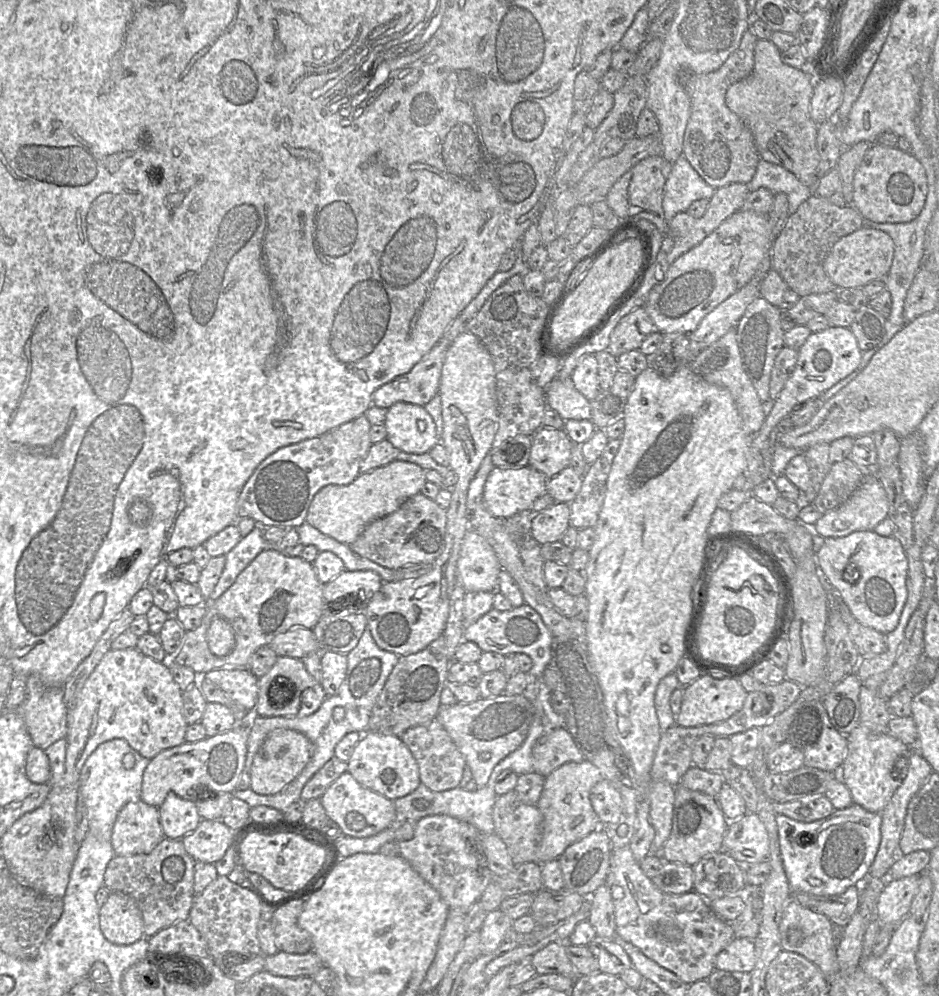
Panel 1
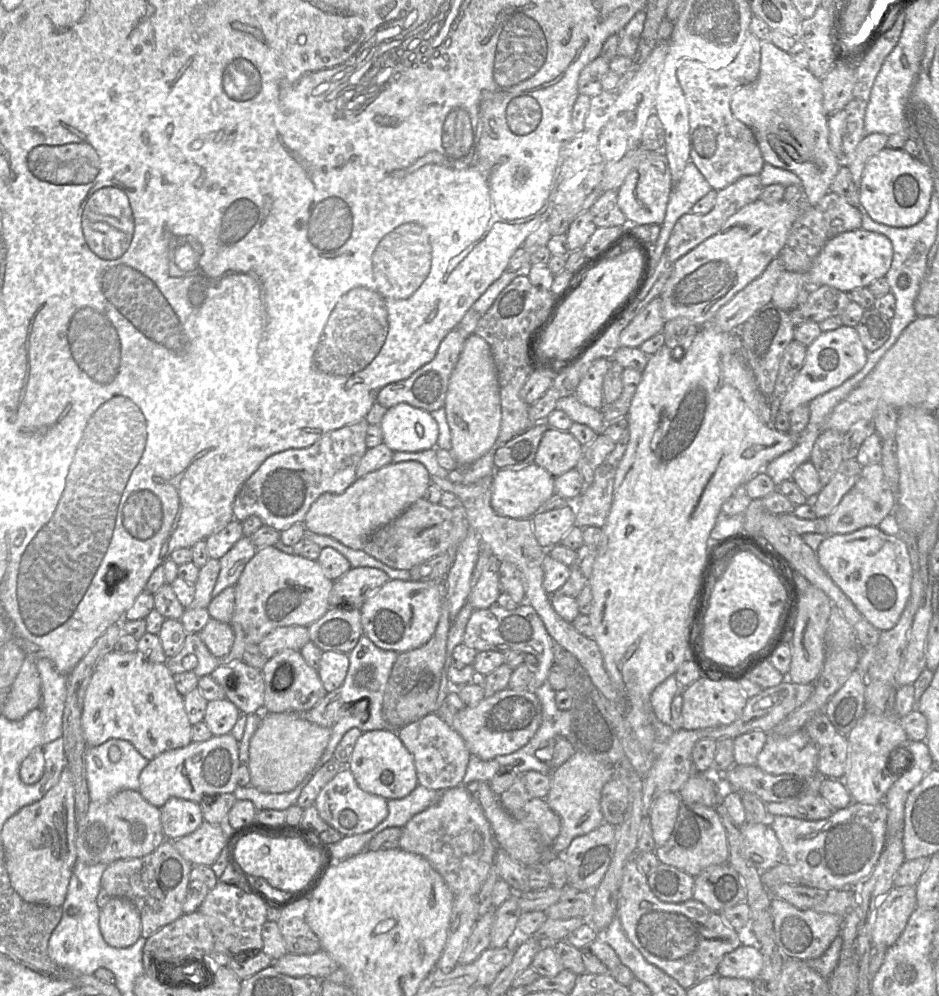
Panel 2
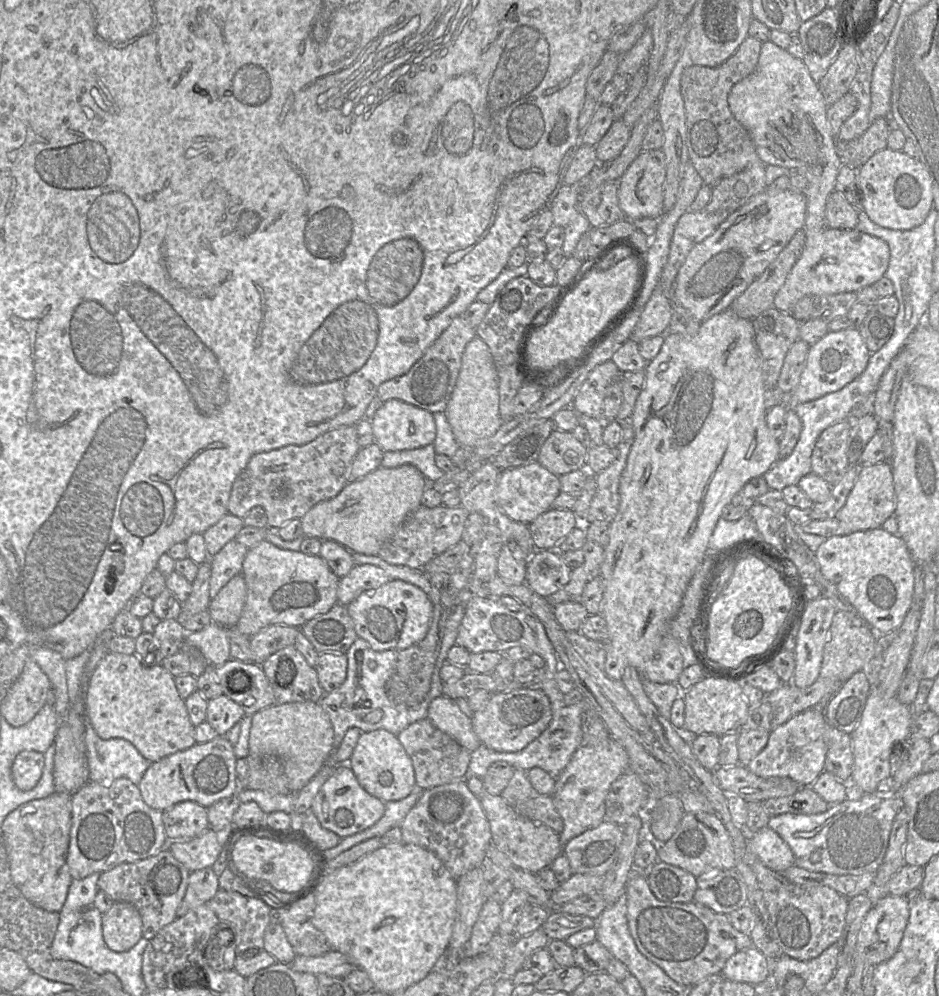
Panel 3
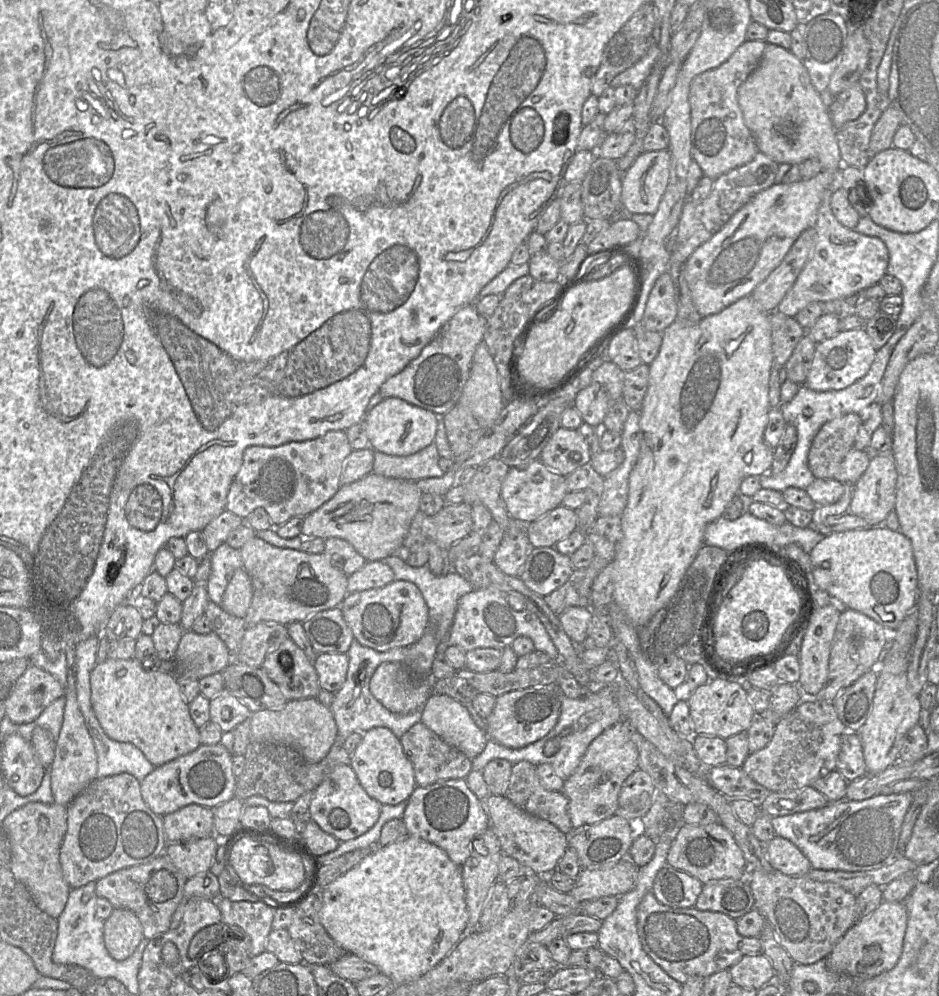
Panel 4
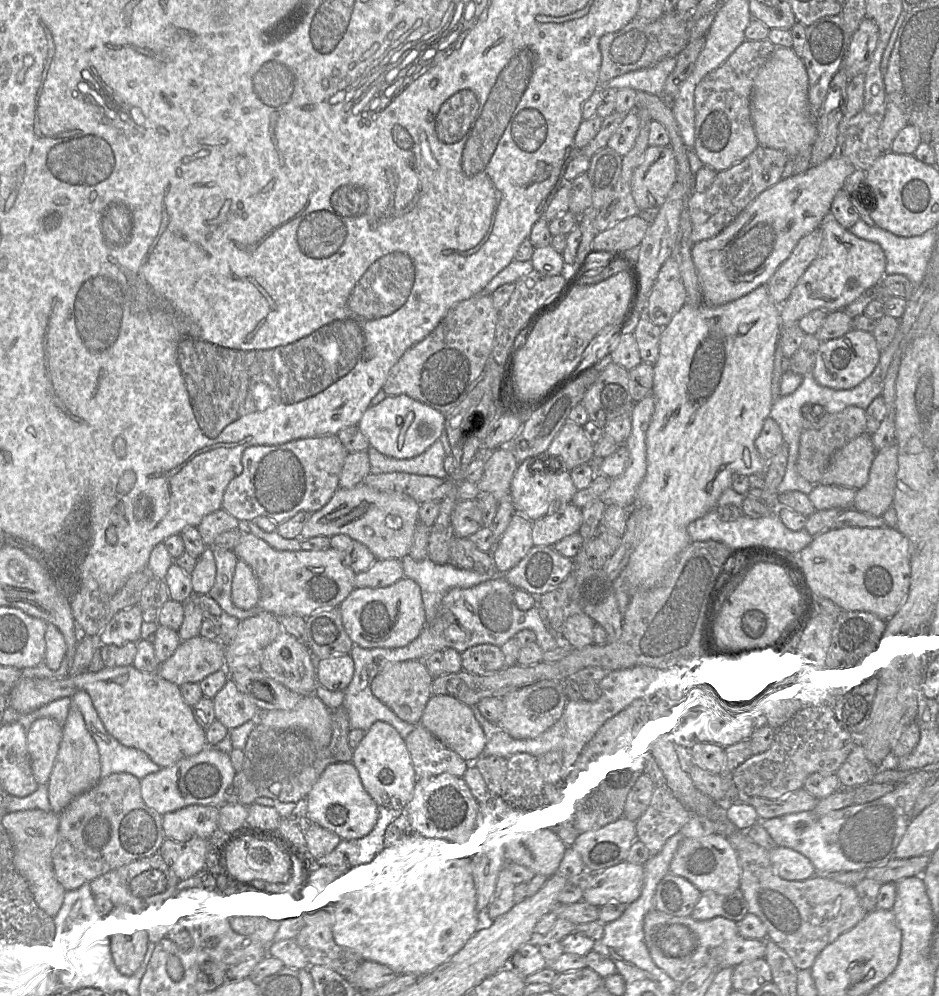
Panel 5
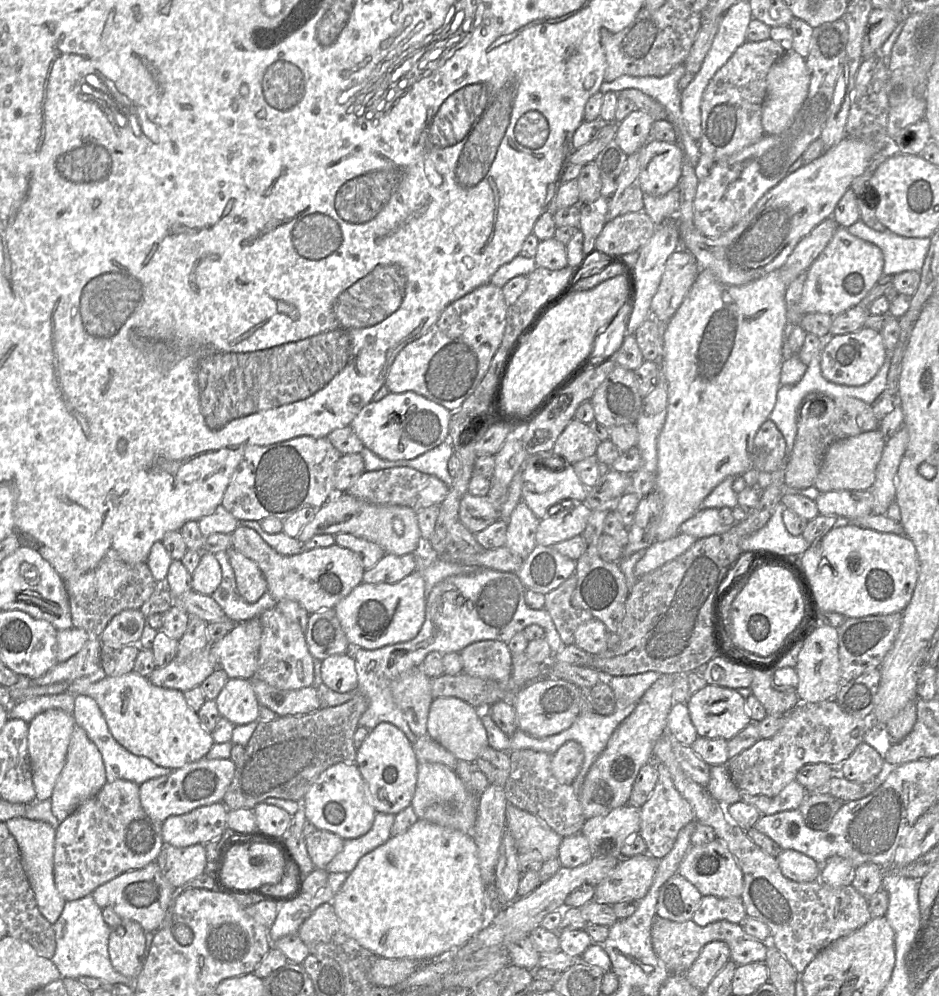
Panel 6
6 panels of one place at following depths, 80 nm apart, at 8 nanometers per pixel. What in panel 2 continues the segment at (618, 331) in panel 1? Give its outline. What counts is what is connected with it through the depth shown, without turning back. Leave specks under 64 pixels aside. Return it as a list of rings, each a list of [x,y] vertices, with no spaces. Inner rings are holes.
[[[656,297],[622,330],[619,337],[620,347],[639,348],[646,340],[662,333],[665,322],[661,299]]]

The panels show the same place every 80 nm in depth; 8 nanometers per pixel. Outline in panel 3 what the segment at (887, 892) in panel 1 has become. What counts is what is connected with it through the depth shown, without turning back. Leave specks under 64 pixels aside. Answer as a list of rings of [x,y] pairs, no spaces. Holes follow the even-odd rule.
[[[886,895],[872,906],[857,935],[854,963],[857,960],[877,966],[889,960],[897,951],[910,914],[910,899],[906,896]]]

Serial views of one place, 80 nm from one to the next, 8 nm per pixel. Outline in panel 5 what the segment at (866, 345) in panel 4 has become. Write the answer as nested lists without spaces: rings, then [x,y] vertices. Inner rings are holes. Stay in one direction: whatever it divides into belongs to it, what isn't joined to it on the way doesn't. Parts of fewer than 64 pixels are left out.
[[[850,330],[839,338],[821,342],[812,373],[822,386],[835,390],[852,389],[872,374],[879,362],[880,354],[872,333]]]

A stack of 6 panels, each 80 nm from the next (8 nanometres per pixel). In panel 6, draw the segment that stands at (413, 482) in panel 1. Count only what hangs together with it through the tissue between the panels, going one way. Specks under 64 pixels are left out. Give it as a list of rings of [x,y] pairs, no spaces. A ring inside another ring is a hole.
[[[337,493],[317,509],[316,515],[303,527],[297,540],[304,544],[316,535],[331,534],[335,536],[339,533],[349,533],[371,541],[379,545],[386,554],[416,554],[421,559],[428,556],[428,547],[423,544],[418,526],[417,512],[409,507],[376,505],[357,499],[348,493]],[[395,519],[399,519],[403,524],[402,534],[398,534],[393,528]]]

